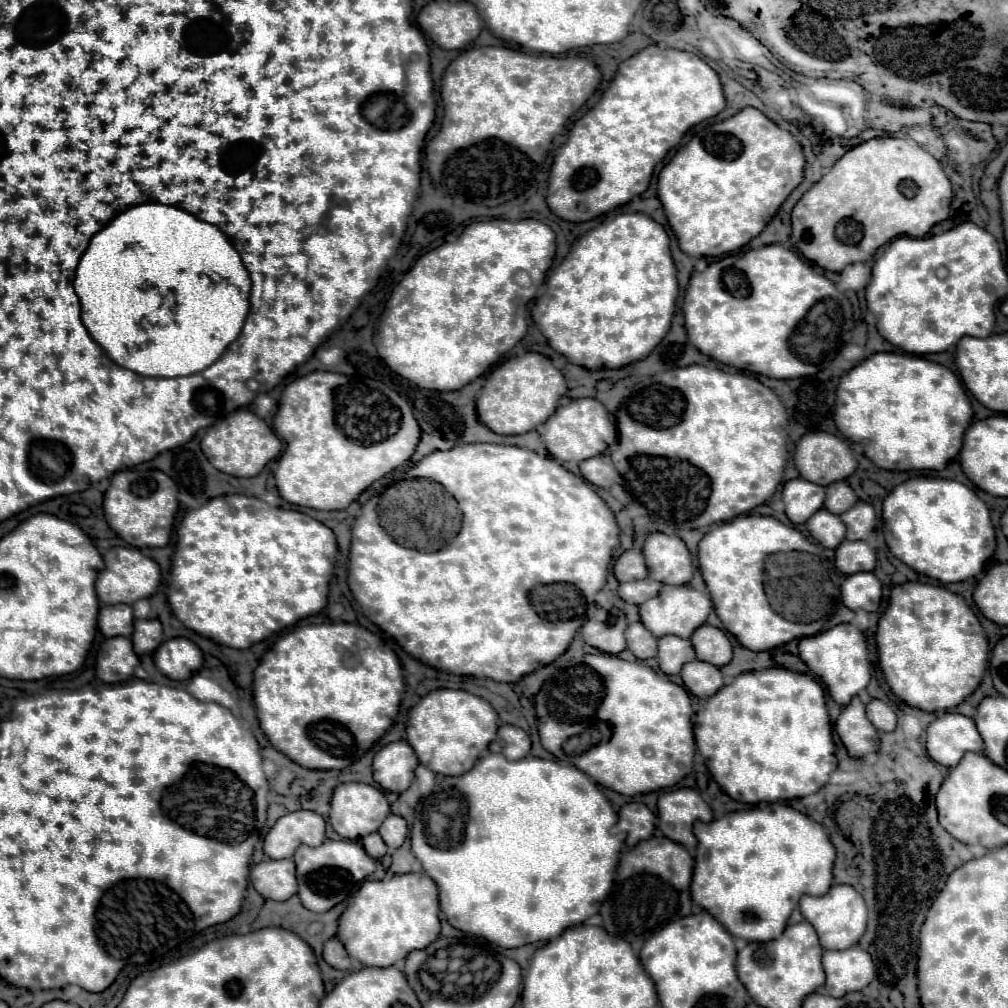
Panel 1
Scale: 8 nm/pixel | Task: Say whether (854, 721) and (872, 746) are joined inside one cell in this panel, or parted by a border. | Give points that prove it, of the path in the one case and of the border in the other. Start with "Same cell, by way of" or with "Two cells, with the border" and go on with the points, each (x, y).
Same cell, by way of (860, 723), (861, 743)

